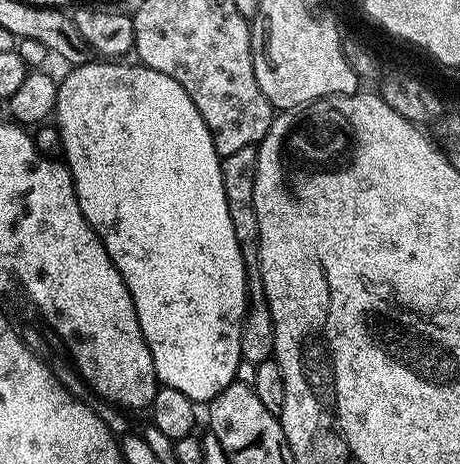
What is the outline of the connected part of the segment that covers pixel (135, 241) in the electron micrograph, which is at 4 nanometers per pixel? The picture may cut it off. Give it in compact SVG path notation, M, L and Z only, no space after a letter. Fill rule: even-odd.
M88 60L86 63L76 64L72 68L75 70L64 81L58 82L59 89L53 112L53 121L59 124L59 141L63 144L64 153L62 156L75 184L77 203L90 223L91 230L101 239L109 259L117 267L133 299L143 338L151 352L156 378L164 386L181 391L181 394L187 395L194 403L210 403L218 393L225 391L225 387L229 387L236 380L235 372L241 358L243 314L247 311L247 276L241 251L237 247L237 235L233 235L233 219L229 219L229 203L225 199L225 187L219 166L221 158L213 147L209 127L205 127L197 107L193 107L193 99L189 99L185 87L181 87L177 79L169 79L169 75L161 75L161 71L153 71L142 63L110 65L110 60L97 60L101 61Z

